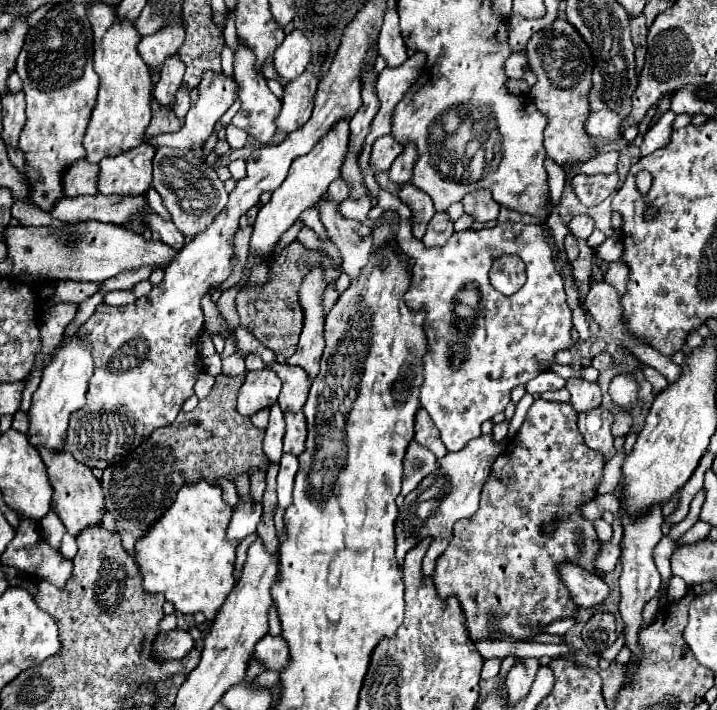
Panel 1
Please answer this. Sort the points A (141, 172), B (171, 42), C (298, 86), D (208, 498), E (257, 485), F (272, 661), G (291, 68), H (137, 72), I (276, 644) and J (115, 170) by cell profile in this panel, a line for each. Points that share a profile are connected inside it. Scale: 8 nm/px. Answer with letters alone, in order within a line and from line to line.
A J
B
C
D
E
F I
G
H

